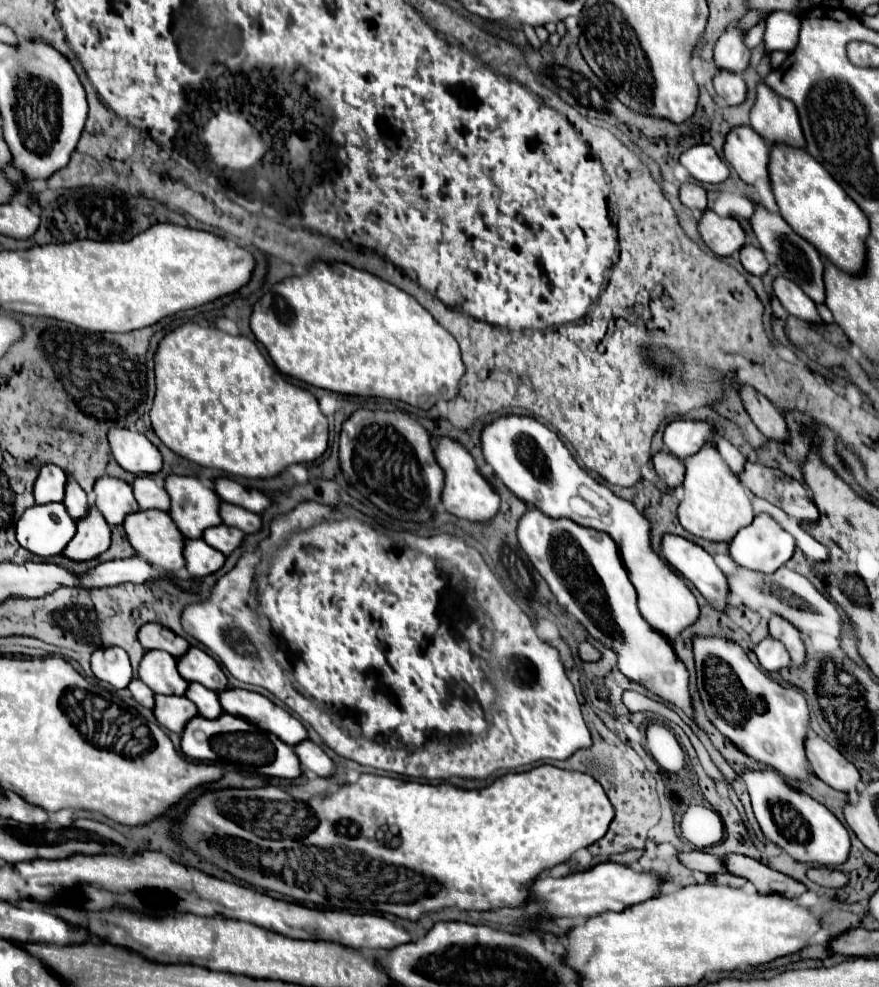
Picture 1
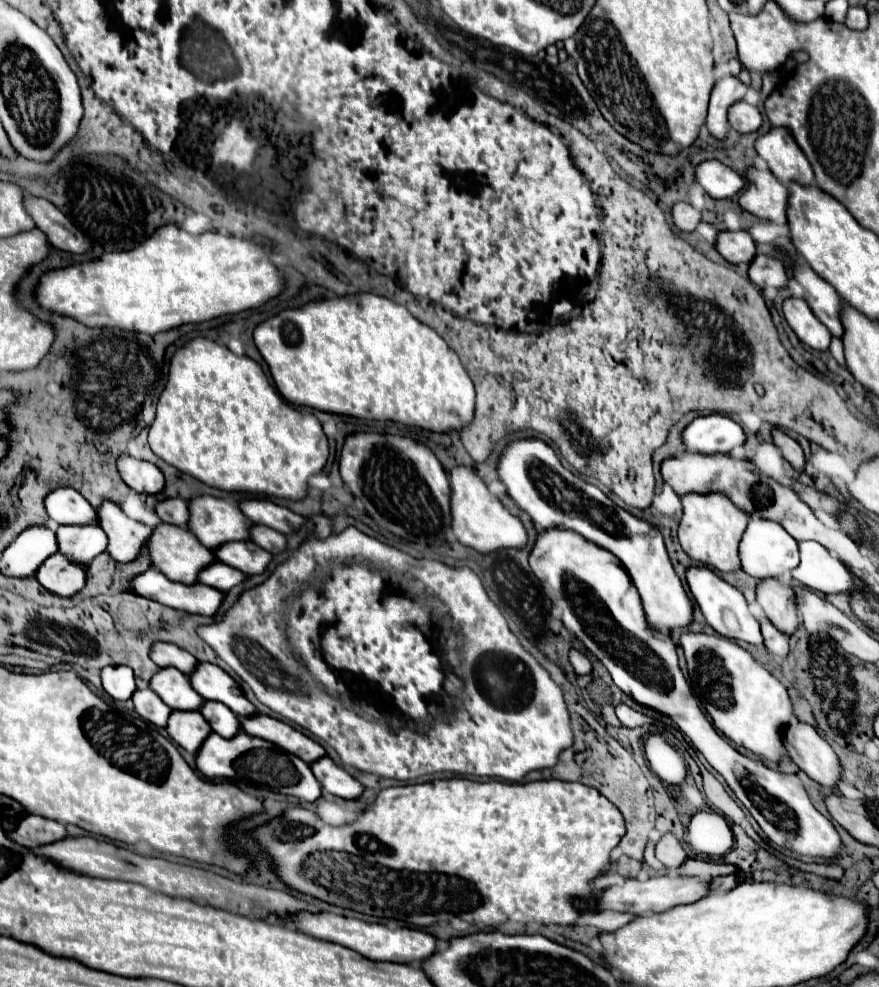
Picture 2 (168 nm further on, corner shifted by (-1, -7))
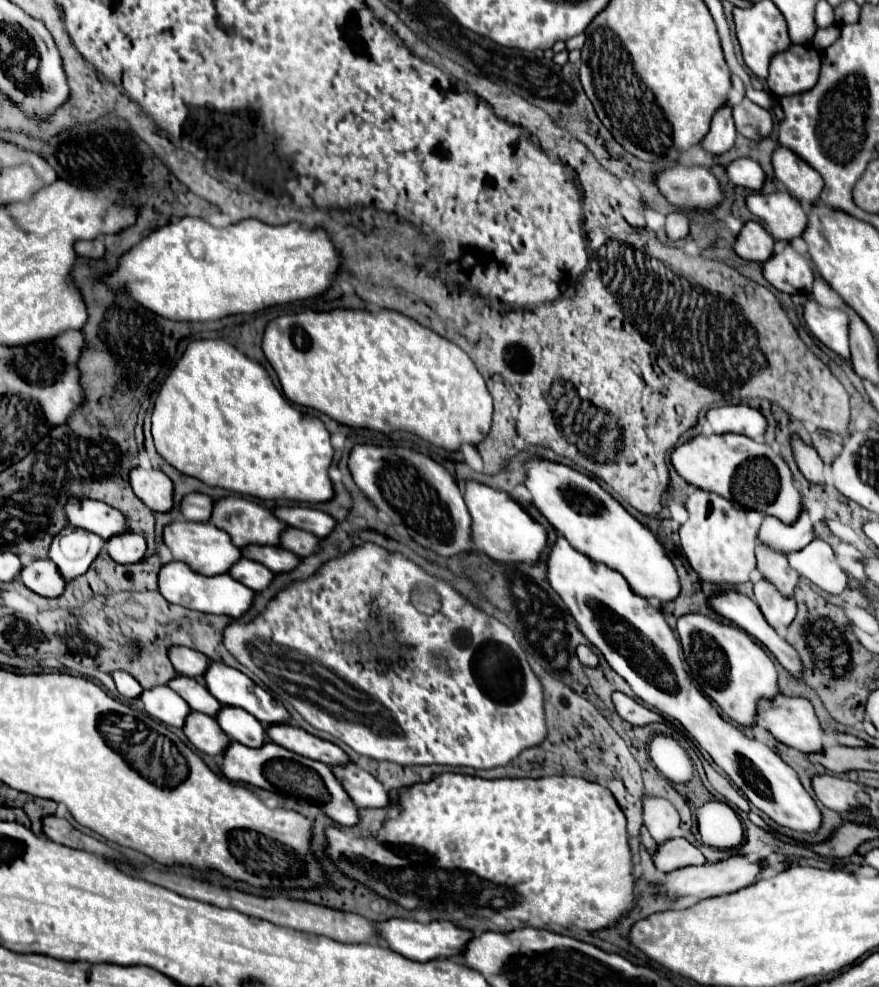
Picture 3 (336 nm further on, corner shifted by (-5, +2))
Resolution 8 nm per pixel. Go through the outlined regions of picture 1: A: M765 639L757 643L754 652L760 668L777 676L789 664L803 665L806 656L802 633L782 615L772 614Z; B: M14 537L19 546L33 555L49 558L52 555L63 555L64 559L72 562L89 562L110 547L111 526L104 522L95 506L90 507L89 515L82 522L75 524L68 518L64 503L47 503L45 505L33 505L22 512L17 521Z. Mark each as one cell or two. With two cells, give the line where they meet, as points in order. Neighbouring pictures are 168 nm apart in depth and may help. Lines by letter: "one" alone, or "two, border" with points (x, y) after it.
A: two, border (769, 634), (786, 648), (792, 663)
B: two, border (76, 524), (74, 534), (59, 553)

